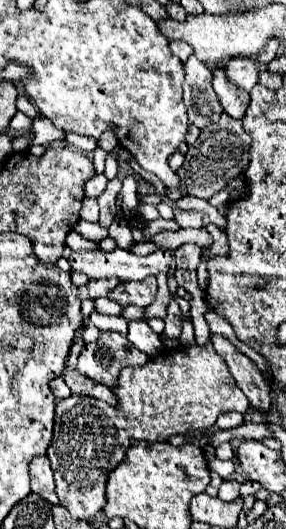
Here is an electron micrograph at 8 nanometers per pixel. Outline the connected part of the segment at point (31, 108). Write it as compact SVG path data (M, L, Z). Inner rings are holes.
M19 95L19 99L17 99L17 109L23 111L25 115L29 115L31 119L35 119L35 117L39 115L37 107L35 107L35 105L29 101L29 97L25 97L25 95Z

